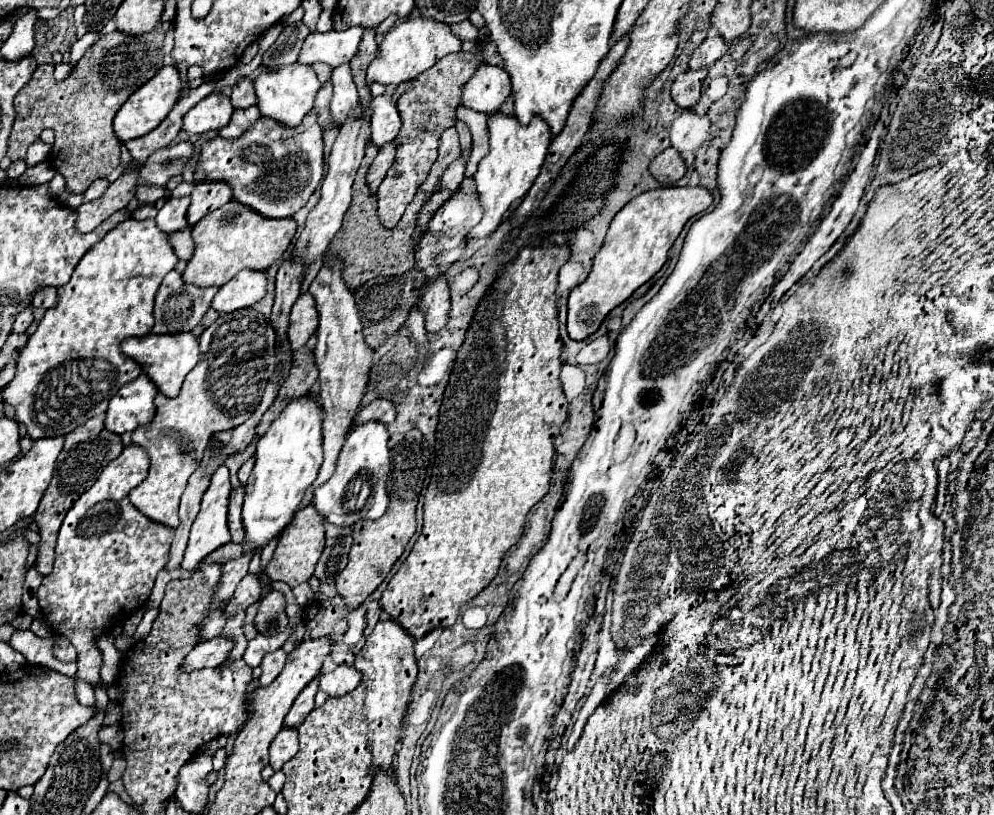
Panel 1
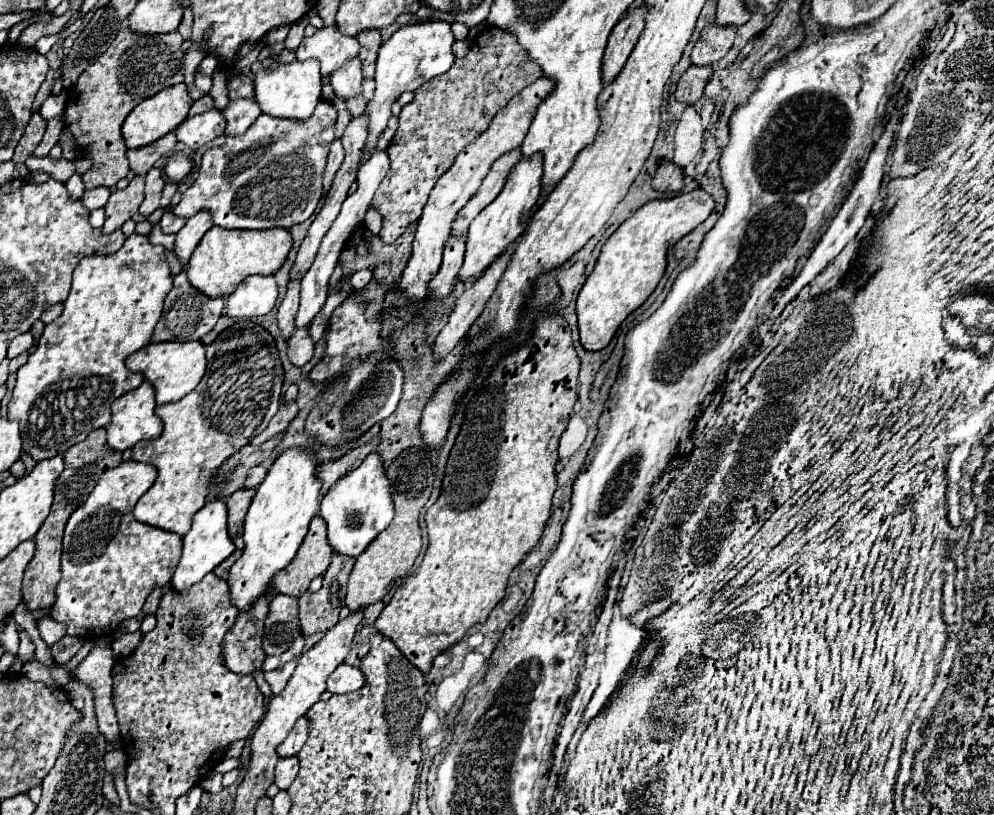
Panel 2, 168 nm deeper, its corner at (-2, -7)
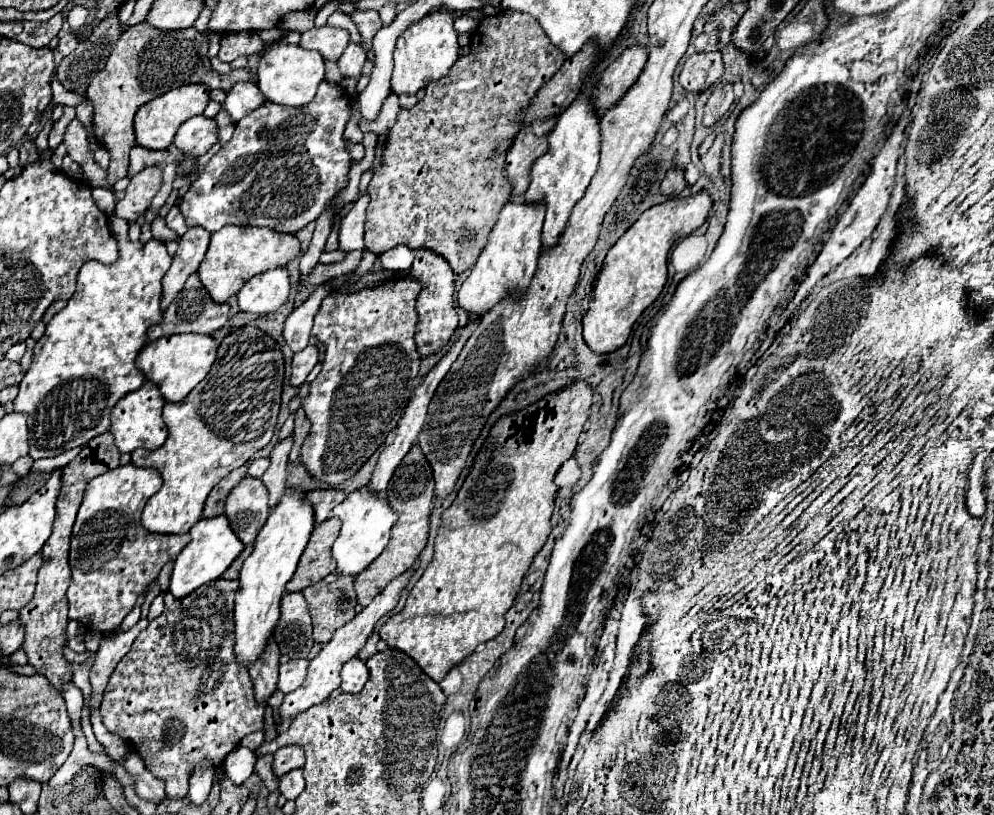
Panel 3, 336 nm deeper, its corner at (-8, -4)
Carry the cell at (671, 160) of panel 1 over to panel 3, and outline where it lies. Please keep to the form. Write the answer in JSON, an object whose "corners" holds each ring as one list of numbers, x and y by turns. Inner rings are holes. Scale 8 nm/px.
{"corners":[[669,170,669,174,665,176,665,180,661,182,661,192,665,196,679,196,683,192,683,188,687,186,685,178,683,178,683,170]]}

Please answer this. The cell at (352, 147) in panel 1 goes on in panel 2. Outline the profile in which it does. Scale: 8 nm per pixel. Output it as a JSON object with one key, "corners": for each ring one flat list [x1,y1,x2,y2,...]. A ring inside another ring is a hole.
{"corners":[[425,21,415,25,403,25,397,29,387,41,383,41,379,55,377,55,377,69,375,69,375,93,373,99,367,101,365,117,367,117,367,141,361,155,361,163,369,159,369,155,375,149,375,143,381,139,381,133,387,127,387,121,391,117,391,105,397,101,397,97,405,91,415,91,419,85,427,83,435,75,445,73,453,61,455,55,451,51,455,43,455,37,451,33,451,25,447,21]]}

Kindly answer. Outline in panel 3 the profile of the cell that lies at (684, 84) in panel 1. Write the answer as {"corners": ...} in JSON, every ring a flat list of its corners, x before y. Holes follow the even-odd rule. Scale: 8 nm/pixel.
{"corners":[[699,52,685,60,679,74,679,84,689,92,703,92,713,86,723,74,721,52]]}

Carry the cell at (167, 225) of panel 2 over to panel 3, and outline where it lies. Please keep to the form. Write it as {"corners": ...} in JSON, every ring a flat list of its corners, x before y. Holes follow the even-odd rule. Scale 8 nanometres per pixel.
{"corners":[[173,206,171,210,169,210,169,214,167,214,167,226,173,230,173,232,177,232,179,236,183,236,185,232,187,232,187,224,185,224,185,218,183,218,183,214,179,212,179,208,177,206]]}

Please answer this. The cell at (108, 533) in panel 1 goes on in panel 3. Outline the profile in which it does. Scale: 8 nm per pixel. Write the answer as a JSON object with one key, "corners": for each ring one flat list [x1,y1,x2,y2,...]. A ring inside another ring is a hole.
{"corners":[[131,464,105,472,87,484,69,550,73,582,67,590,67,600,71,620,101,634,115,630,135,606,137,596,157,578,159,570,189,544,189,534,155,536,141,526,141,506,161,490,161,484,157,470]]}

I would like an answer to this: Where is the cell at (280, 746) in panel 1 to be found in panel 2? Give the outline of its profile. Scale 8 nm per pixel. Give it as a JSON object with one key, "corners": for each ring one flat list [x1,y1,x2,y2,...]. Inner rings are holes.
{"corners":[[283,757,275,767,275,785,279,789,289,789,291,781,297,777,299,759,297,757]]}

